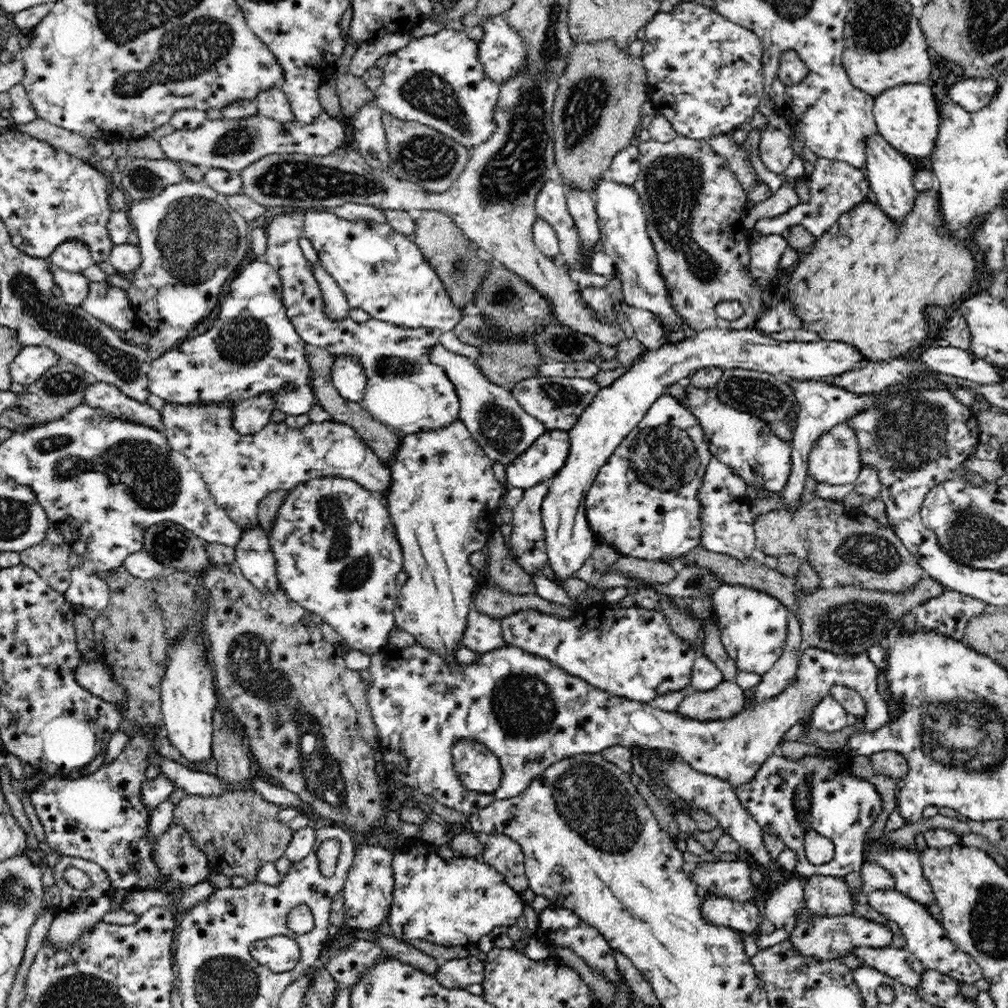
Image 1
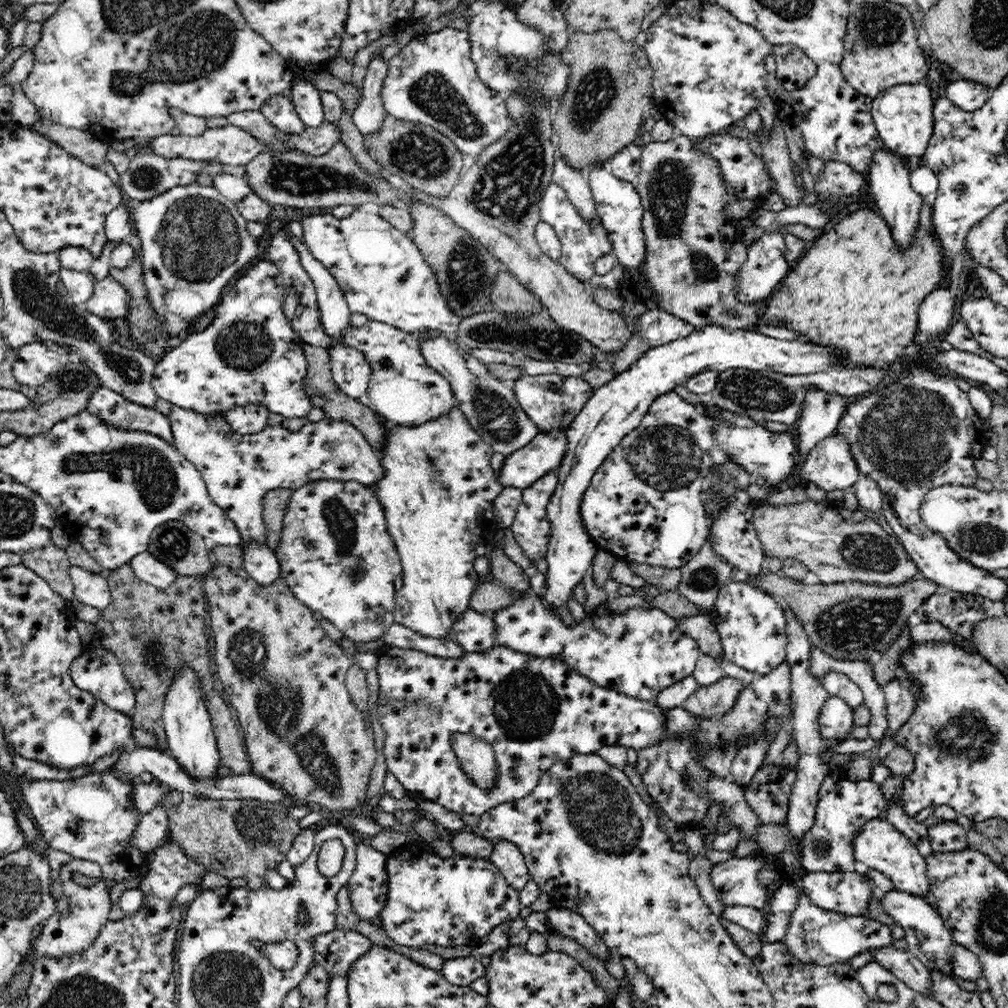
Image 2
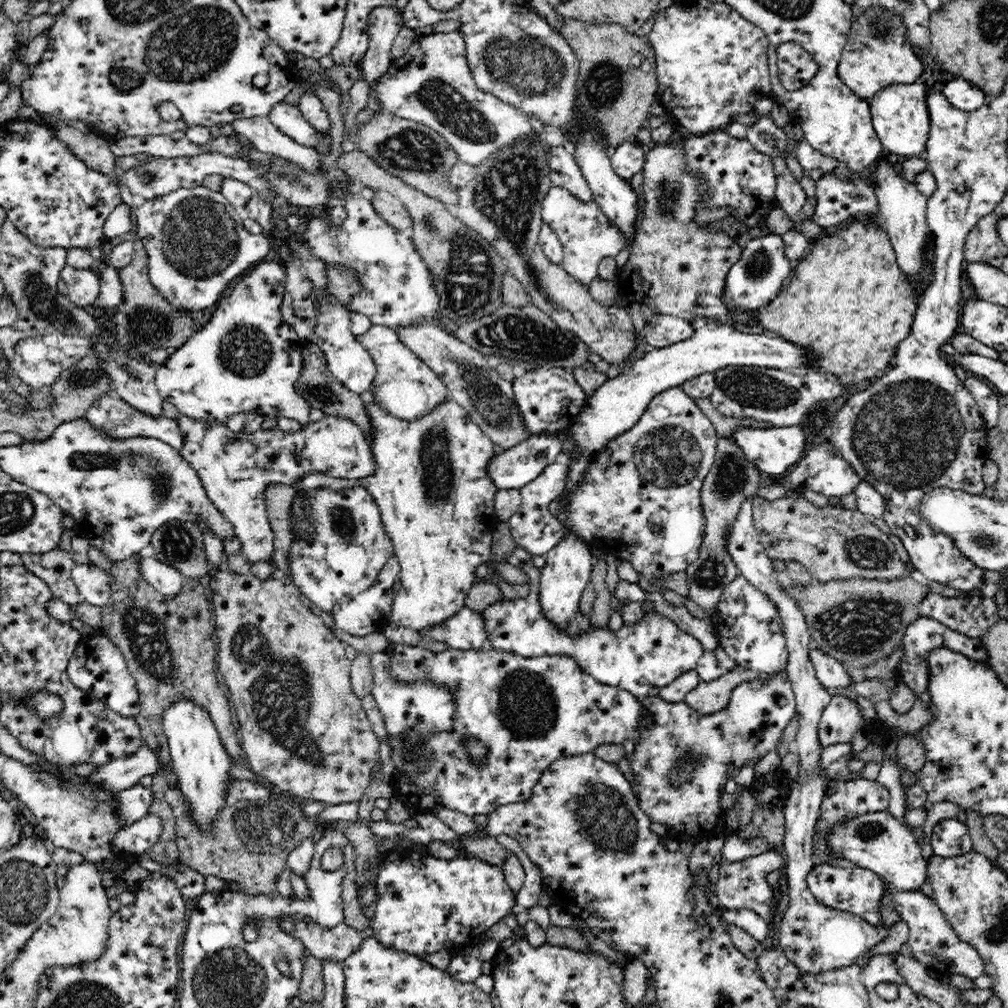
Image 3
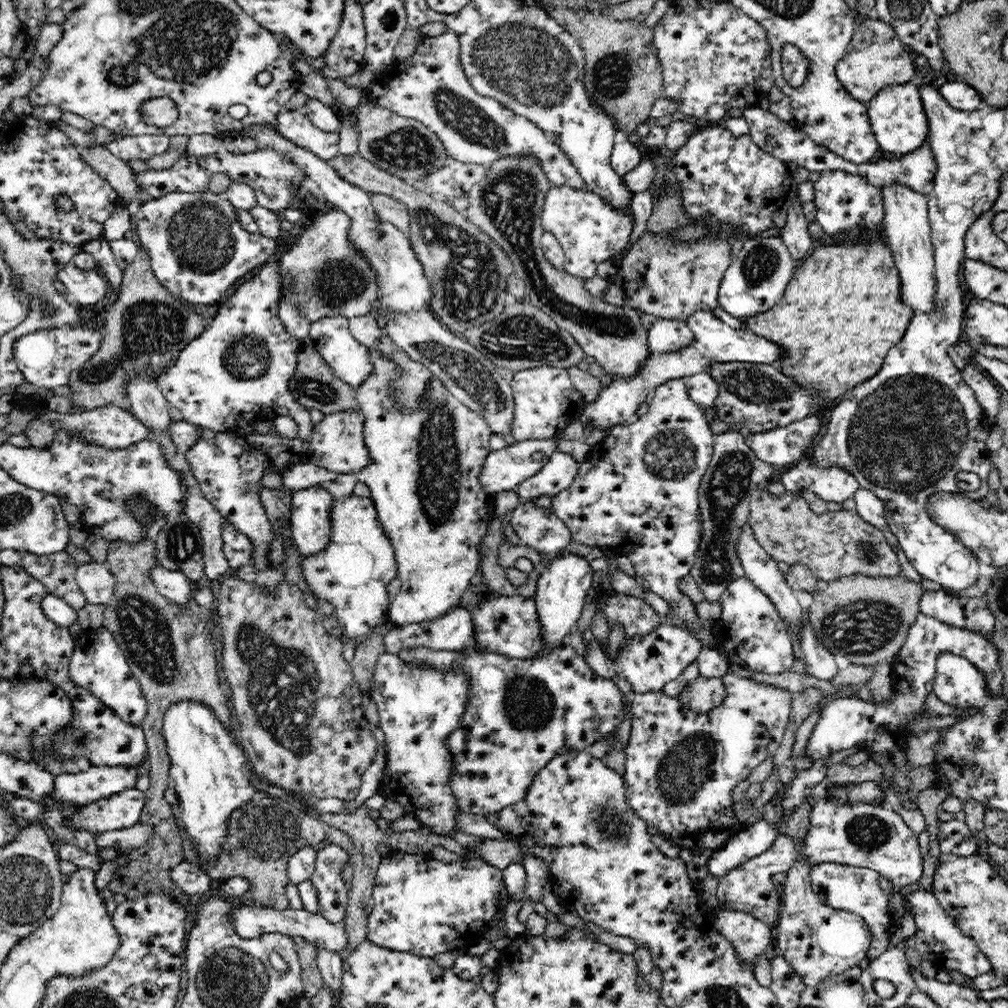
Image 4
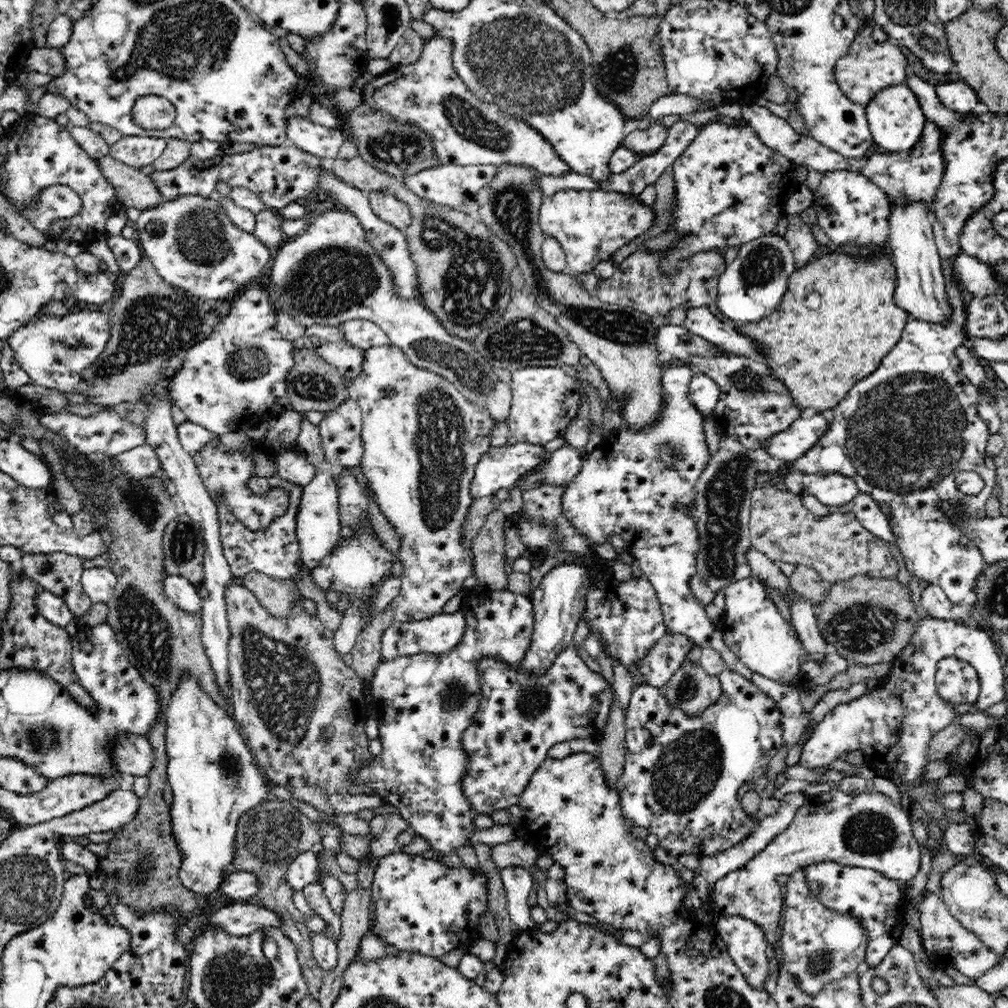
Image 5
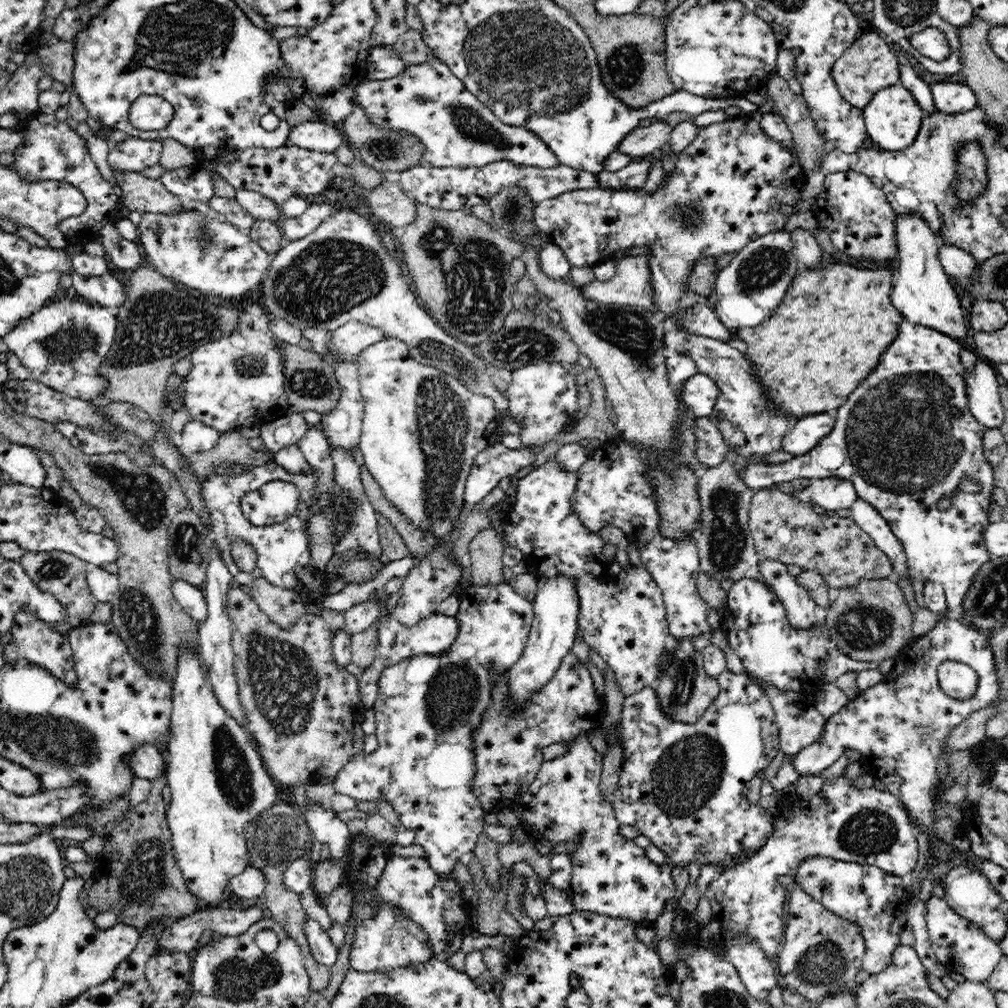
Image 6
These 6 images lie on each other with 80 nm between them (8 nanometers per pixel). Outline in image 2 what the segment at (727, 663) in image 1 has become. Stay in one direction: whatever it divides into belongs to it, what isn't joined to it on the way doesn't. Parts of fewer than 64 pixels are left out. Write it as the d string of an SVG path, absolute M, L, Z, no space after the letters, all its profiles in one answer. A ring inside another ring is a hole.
M708 614L683 616L677 620L677 623L682 631L699 644L701 653L714 657L719 664L722 662L724 650L721 638L715 623L712 623Z

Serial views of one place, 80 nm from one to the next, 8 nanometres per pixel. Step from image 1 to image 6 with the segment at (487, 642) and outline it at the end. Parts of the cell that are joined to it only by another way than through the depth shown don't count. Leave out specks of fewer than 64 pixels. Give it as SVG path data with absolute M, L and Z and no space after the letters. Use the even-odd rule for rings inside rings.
M385 585L373 592L373 600L379 602L380 612L379 621L377 622L377 637L379 638L376 647L377 663L381 667L399 664L412 656L423 658L448 651L454 640L457 639L459 631L459 621L454 616L444 615L434 612L430 616L423 618L418 624L407 627L402 624L394 613L389 612L386 602L389 598L389 585Z

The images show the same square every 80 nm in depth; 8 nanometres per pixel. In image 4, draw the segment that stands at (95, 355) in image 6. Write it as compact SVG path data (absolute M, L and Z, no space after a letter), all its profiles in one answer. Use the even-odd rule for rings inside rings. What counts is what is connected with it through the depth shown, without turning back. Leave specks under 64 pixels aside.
M88 320L78 328L64 326L54 330L38 330L18 337L13 344L13 358L28 384L45 390L59 391L60 386L68 384L70 372L82 369L82 366L100 350L102 341L102 327Z

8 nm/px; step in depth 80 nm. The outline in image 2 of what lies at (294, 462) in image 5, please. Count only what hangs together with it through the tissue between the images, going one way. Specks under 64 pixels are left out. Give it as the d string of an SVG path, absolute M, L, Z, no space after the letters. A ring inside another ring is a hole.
M457 406L452 407L451 411L448 411L444 418L432 419L427 423L422 423L418 427L408 428L394 425L383 419L382 421L386 428L387 442L383 451L381 453L377 452L377 454L380 456L380 461L384 467L384 474L383 478L375 486L372 486L371 489L378 497L380 504L383 504L385 516L387 517L387 529L395 540L401 560L402 570L400 575L402 576L403 585L398 589L395 596L393 619L396 623L408 627L424 637L450 639L451 628L455 626L456 620L462 616L463 612L470 608L472 593L481 581L484 580L476 573L474 560L478 556L488 557L489 550L493 546L494 537L501 530L495 517L495 498L503 491L504 486L497 479L497 473L490 467L493 450L488 446L488 443L484 443L478 432L468 423L466 415Z

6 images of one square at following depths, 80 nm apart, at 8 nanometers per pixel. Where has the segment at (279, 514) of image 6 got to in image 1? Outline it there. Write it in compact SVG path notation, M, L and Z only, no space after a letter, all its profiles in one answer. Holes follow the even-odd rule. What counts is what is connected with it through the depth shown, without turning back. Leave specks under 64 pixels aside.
M197 401L196 404L165 403L161 411L161 426L169 445L186 455L207 484L215 503L240 525L242 530L250 526L259 526L257 504L268 493L296 488L313 477L347 477L378 494L382 499L388 498L391 486L391 469L373 450L364 444L352 427L334 420L321 423L310 422L302 428L290 428L283 421L268 422L260 432L251 435L240 434L232 422L235 401Z

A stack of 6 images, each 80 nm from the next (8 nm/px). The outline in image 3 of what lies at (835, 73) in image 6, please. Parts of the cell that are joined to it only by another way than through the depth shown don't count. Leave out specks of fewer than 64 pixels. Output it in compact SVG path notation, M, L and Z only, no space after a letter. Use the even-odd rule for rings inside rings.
M872 5L864 12L857 12L850 26L837 68L839 77L856 95L868 100L887 86L916 83L924 68L913 46L914 43L908 39L908 28L901 14L883 8L882 5Z

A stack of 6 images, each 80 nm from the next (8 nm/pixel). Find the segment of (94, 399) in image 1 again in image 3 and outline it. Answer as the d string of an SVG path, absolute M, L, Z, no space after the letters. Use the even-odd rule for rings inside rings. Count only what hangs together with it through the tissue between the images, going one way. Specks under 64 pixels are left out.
M114 392L100 396L87 410L84 417L87 417L87 420L92 421L94 425L98 425L99 428L106 429L112 437L120 437L120 439L138 436L156 437L158 440L163 440L166 444L172 445L176 450L181 450L183 438L181 438L180 430L177 430L176 418L171 419L166 416L154 418L153 416L148 416L132 408L122 398L116 396Z

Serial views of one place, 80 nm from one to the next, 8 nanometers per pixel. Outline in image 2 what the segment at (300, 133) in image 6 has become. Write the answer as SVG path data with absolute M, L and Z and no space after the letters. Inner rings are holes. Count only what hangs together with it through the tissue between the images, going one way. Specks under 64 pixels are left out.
M284 95L272 96L260 112L281 132L304 132L306 125L300 120L292 101Z

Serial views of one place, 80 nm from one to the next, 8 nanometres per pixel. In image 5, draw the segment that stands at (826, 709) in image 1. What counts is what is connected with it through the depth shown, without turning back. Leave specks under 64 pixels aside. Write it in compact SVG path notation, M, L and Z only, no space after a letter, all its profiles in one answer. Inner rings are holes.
M923 615L922 620L917 623L909 643L891 662L892 667L888 674L879 680L879 686L870 694L864 694L861 698L833 706L825 718L815 726L810 738L803 744L798 766L821 771L823 767L832 764L842 752L861 750L866 758L866 766L876 772L876 776L886 780L901 780L908 782L910 786L920 786L923 783L922 774L924 766L928 764L928 742L934 733L944 731L950 724L954 723L956 714L952 703L940 699L937 695L935 684L935 673L937 665L944 657L956 657L958 660L967 661L979 674L980 696L973 705L976 708L988 708L1000 701L1006 700L1007 677L1003 674L1000 657L996 653L994 640L983 627L959 623L953 620L935 619Z

